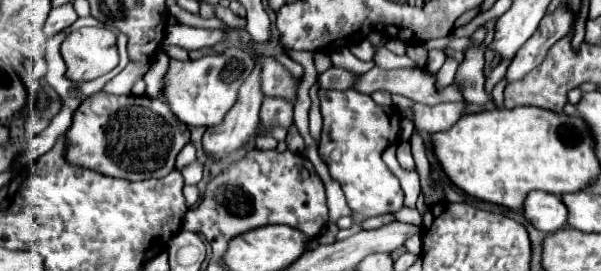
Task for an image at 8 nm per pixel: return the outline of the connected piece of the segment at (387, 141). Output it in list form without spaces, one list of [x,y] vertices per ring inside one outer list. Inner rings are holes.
[[[320,89],[320,113],[322,113],[322,141],[320,153],[328,161],[330,175],[340,183],[348,205],[354,211],[354,227],[339,230],[336,240],[344,240],[360,232],[358,221],[374,215],[394,213],[404,205],[404,191],[398,179],[382,161],[382,153],[398,143],[400,131],[400,111],[390,107],[380,107],[370,95],[358,93],[354,89],[348,91],[332,91]]]

